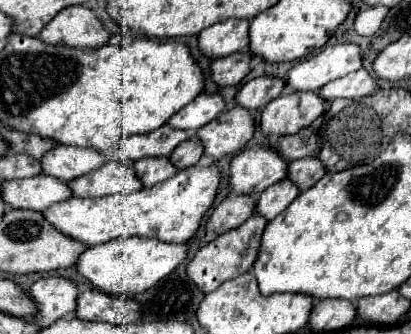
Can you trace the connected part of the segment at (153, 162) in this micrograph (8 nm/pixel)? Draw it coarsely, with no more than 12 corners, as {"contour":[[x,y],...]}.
{"contour":[[167,156],[133,164],[145,188],[177,174]]}

